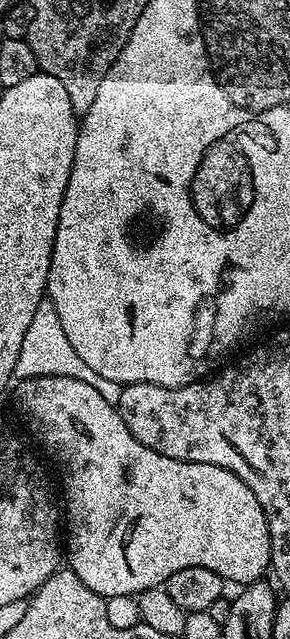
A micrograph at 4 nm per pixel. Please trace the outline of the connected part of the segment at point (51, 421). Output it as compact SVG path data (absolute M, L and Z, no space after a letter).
M42 375L39 378L22 379L18 385L18 406L25 408L27 414L31 414L31 418L40 429L39 438L47 441L50 450L55 450L56 460L63 462L65 486L73 490L73 522L71 524L73 536L69 542L71 545L69 568L77 577L82 578L85 588L97 592L104 600L112 600L111 598L123 598L126 594L138 596L143 590L163 586L167 578L173 576L173 572L181 572L181 568L209 568L209 572L217 572L217 576L221 576L228 583L239 582L238 584L258 582L268 573L271 564L271 541L265 512L261 504L257 504L257 496L253 496L250 488L237 476L233 476L233 472L213 464L173 460L169 456L161 456L161 452L153 452L153 448L145 448L145 444L141 444L141 440L137 440L133 432L129 432L125 420L119 415L117 406L99 396L99 392L92 385L85 384L82 380L73 379L70 376Z

